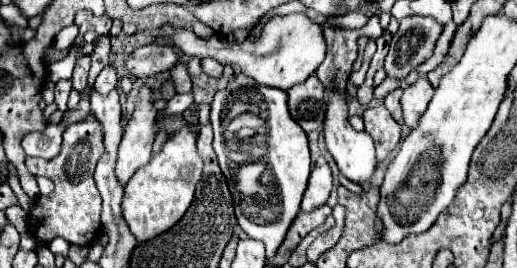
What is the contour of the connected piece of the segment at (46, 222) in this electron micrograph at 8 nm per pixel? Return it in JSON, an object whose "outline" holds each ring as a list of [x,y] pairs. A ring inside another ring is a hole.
{"outline":[[[91,115],[89,119],[71,125],[63,133],[63,147],[57,157],[51,161],[39,157],[27,157],[25,165],[31,175],[45,175],[55,183],[53,193],[37,197],[31,213],[29,213],[29,233],[37,239],[37,243],[47,245],[55,237],[63,237],[71,245],[91,245],[101,229],[99,213],[101,213],[101,197],[93,181],[93,171],[103,155],[103,129],[97,119]]]}

